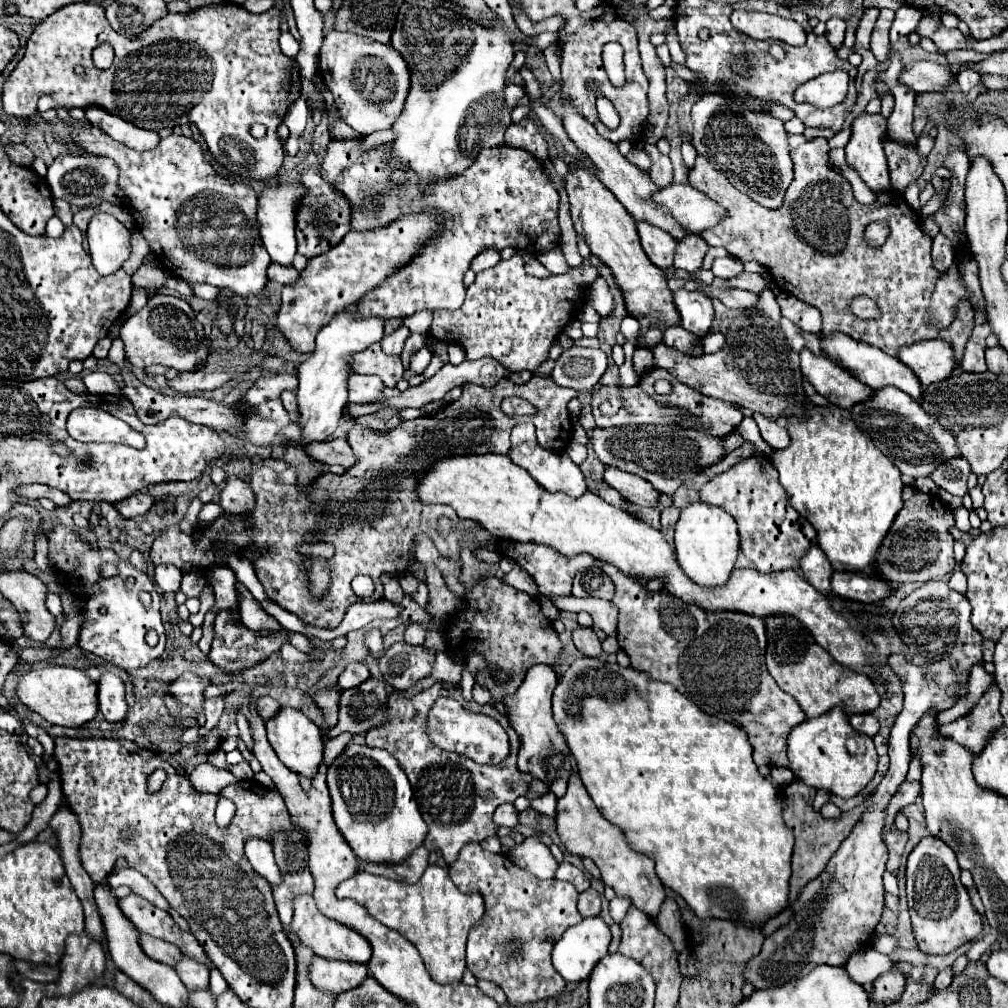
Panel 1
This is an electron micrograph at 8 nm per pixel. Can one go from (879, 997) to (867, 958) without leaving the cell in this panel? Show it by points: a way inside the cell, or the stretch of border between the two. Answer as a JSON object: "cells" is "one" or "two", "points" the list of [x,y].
{"cells":"two","points":[[871,987],[873,982],[882,973],[888,973],[888,971],[895,968],[907,976]]}

